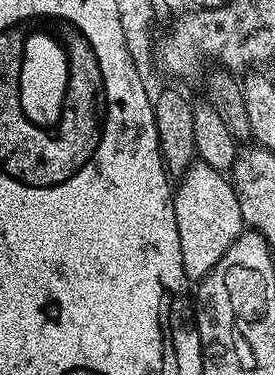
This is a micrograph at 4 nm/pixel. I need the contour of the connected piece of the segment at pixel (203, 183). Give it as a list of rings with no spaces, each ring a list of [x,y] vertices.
[[[200,159],[180,174],[173,194],[175,223],[179,227],[179,247],[183,251],[183,271],[190,282],[200,282],[227,255],[227,247],[243,231],[239,200],[233,190],[233,182],[224,172],[208,166]]]

